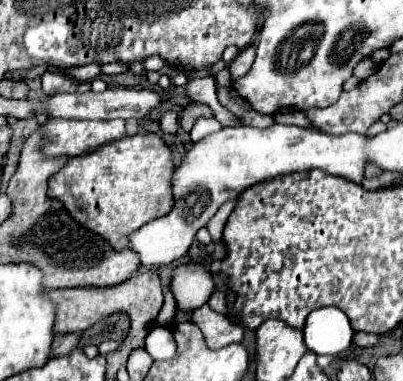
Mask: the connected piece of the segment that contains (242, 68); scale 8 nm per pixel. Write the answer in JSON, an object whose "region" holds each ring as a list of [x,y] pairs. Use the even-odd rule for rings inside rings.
{"region":[[[250,45],[248,49],[242,49],[242,51],[238,53],[238,57],[236,57],[236,59],[230,63],[230,67],[228,67],[232,81],[236,81],[236,79],[240,79],[240,77],[244,77],[244,75],[248,73],[248,69],[250,69],[250,65],[252,65],[252,61],[254,61],[254,55],[256,55],[256,51],[254,51],[252,45]]]}

